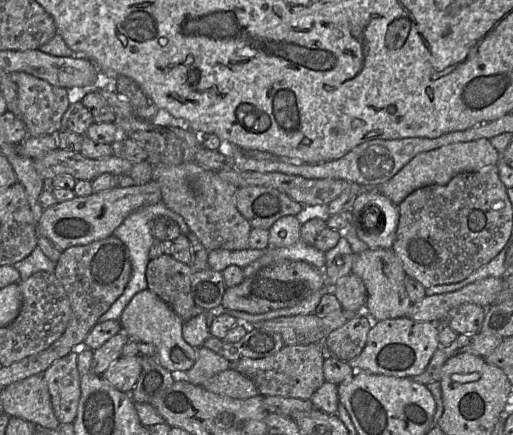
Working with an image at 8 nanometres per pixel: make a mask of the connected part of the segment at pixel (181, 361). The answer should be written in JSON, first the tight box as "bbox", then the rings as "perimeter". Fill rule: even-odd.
{"bbox":[120,289,197,376],"perimeter":[[[146,289],[138,292],[127,304],[120,317],[123,331],[130,341],[152,344],[156,349],[158,363],[170,372],[182,376],[196,362],[197,349],[189,345],[182,336],[182,319],[155,293]]]}

